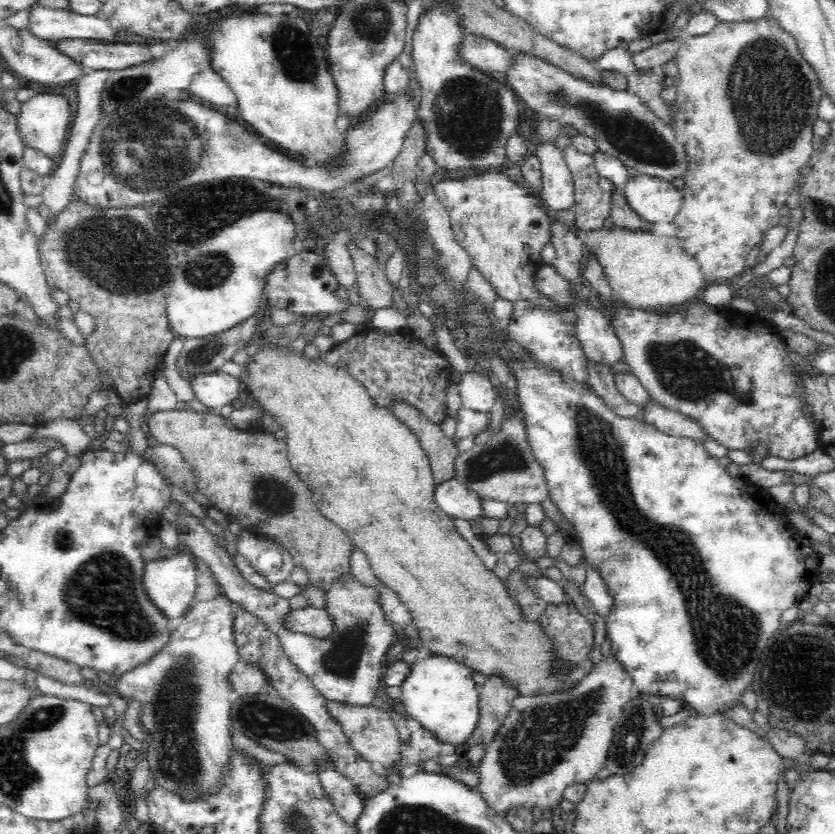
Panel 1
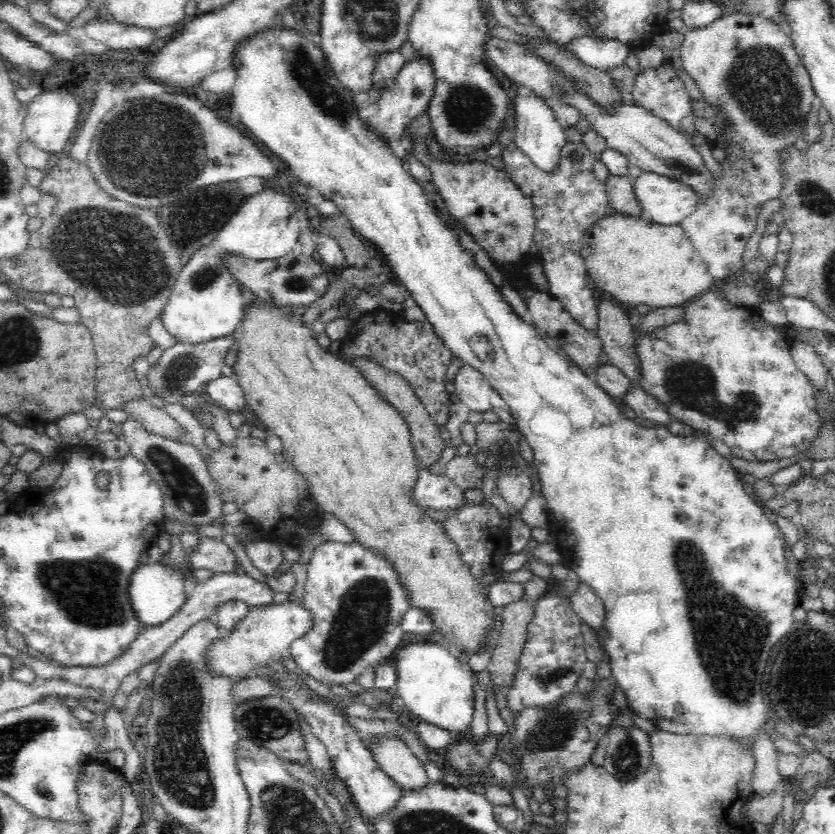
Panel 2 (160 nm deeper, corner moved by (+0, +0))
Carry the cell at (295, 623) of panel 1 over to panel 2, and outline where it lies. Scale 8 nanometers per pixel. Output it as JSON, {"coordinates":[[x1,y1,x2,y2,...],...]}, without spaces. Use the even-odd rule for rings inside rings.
{"coordinates":[[294,601,250,607,248,615,234,626,228,642,220,638,208,648,208,663,216,673,226,673,235,681,255,676,255,668,258,665,280,659,282,655,287,656,289,644,310,632,312,626,314,615,308,608]]}

